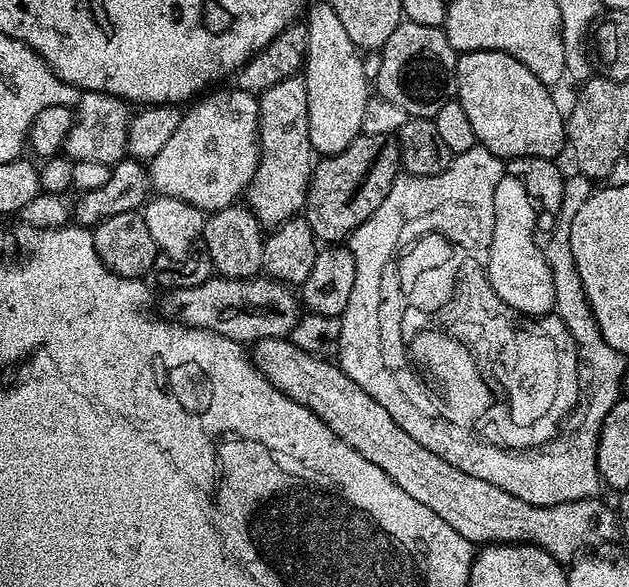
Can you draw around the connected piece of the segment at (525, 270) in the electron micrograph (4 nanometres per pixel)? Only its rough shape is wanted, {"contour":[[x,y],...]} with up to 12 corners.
{"contour":[[518,177],[494,194],[484,267],[524,316],[555,308],[555,277],[536,241],[535,202]]}

